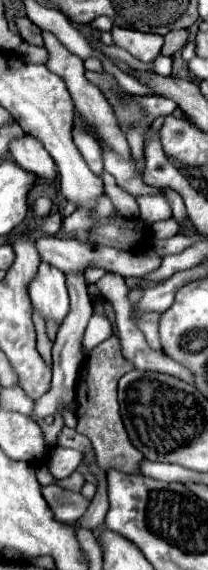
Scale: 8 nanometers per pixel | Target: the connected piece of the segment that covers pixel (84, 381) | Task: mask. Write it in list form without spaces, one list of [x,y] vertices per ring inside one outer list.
[[[114,335],[90,351],[80,371],[78,383],[76,383],[76,405],[78,405],[76,407],[76,419],[78,419],[76,431],[92,441],[98,465],[102,469],[116,467],[124,473],[140,475],[140,463],[144,463],[144,455],[140,455],[140,451],[130,443],[124,431],[122,417],[118,411],[118,401],[116,401],[116,385],[120,377],[132,369],[134,369],[132,363],[124,359],[120,351],[120,341]]]

